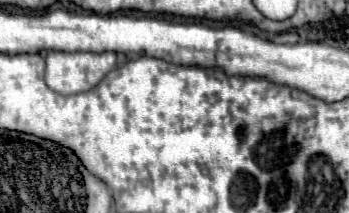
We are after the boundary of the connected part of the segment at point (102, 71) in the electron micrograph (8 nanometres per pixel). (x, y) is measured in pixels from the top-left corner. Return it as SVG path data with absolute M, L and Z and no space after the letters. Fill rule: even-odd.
M47 52L45 64L47 86L57 94L71 96L93 90L117 66L117 56L113 52Z

